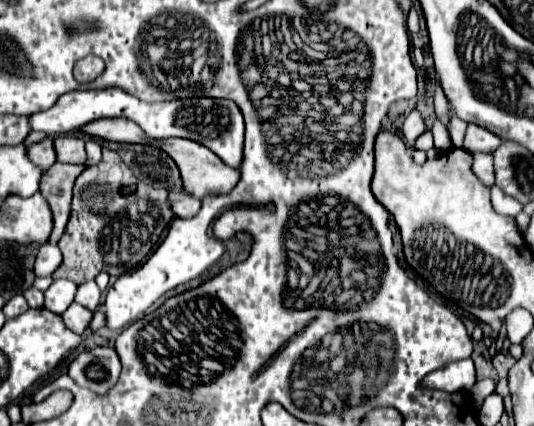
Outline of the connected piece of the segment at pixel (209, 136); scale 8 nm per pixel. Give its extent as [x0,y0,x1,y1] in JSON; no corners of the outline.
[29,89,243,169]

